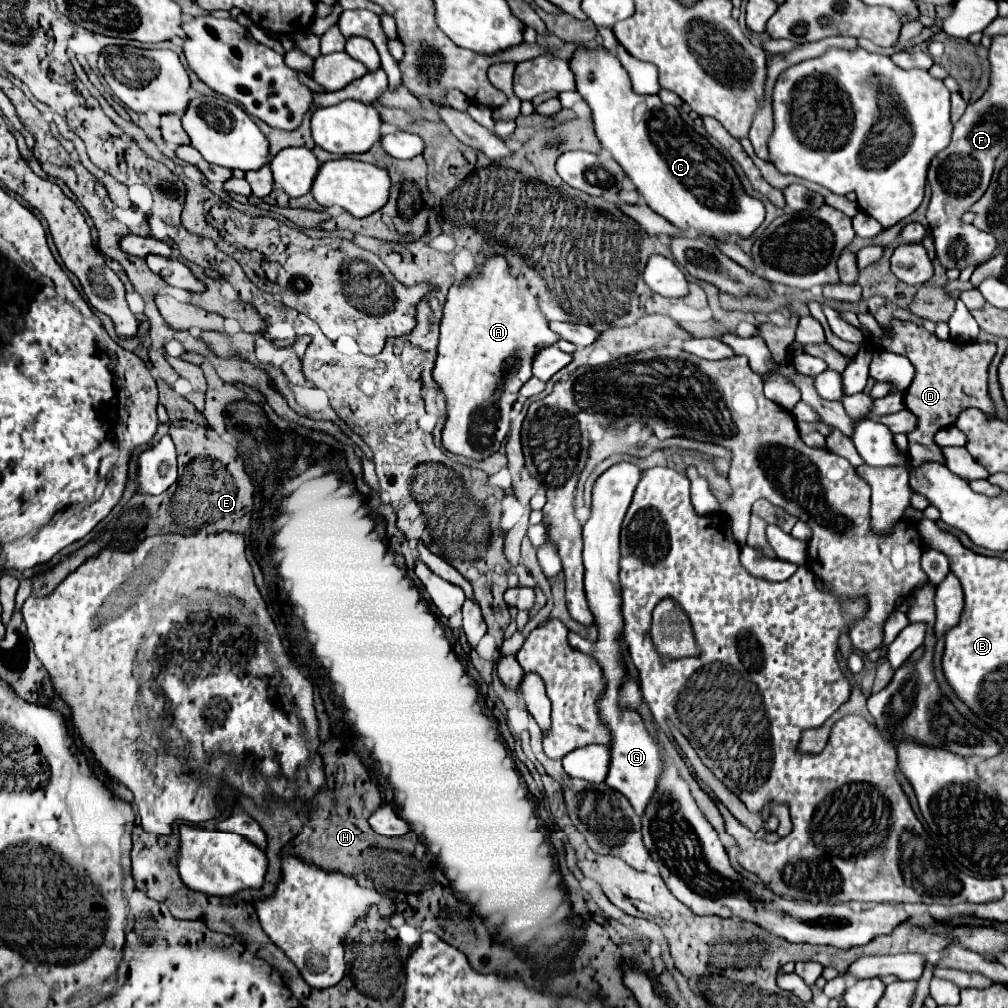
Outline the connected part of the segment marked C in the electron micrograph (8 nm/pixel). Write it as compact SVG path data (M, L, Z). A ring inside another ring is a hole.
M602 46L578 48L572 58L572 70L576 72L578 92L582 94L582 98L588 102L592 110L594 130L600 144L624 168L624 172L630 176L640 196L656 214L666 218L670 224L674 224L682 232L692 228L698 236L710 238L710 240L750 238L756 232L756 228L766 218L764 204L758 198L752 198L746 194L732 164L704 136L700 136L692 126L682 122L680 112L674 106L662 104L658 96L636 94L632 90L630 78L624 66L620 64L620 60ZM590 72L594 76L592 80L588 78Z

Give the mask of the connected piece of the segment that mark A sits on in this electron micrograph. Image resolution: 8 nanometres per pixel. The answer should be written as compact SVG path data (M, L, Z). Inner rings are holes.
M490 254L474 278L456 282L444 304L438 360L434 366L434 380L448 398L448 420L442 432L444 448L456 456L472 460L492 456L508 434L510 410L518 400L520 388L532 378L534 356L542 348L554 346L558 340L560 336L550 330L550 320L542 314L538 298L510 274L504 254Z

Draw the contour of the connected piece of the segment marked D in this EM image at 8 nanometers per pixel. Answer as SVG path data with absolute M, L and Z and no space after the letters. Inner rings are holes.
M892 320L888 326L882 326L882 348L894 354L906 356L916 376L906 392L906 408L918 418L916 430L908 432L908 458L912 466L920 466L924 462L946 464L942 448L934 442L934 434L940 428L952 426L960 412L968 408L978 408L984 412L988 420L998 418L994 402L988 394L988 366L996 354L994 342L956 342L956 340L940 340L934 332L928 332L924 326L904 320Z

